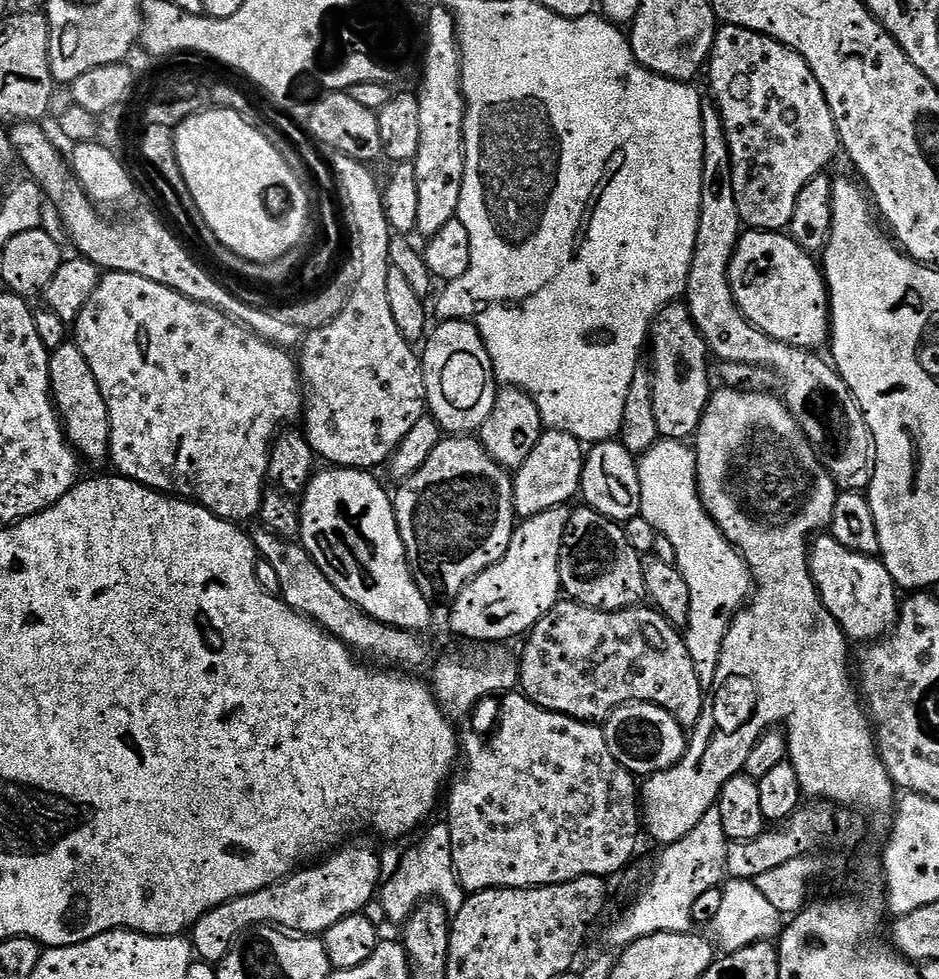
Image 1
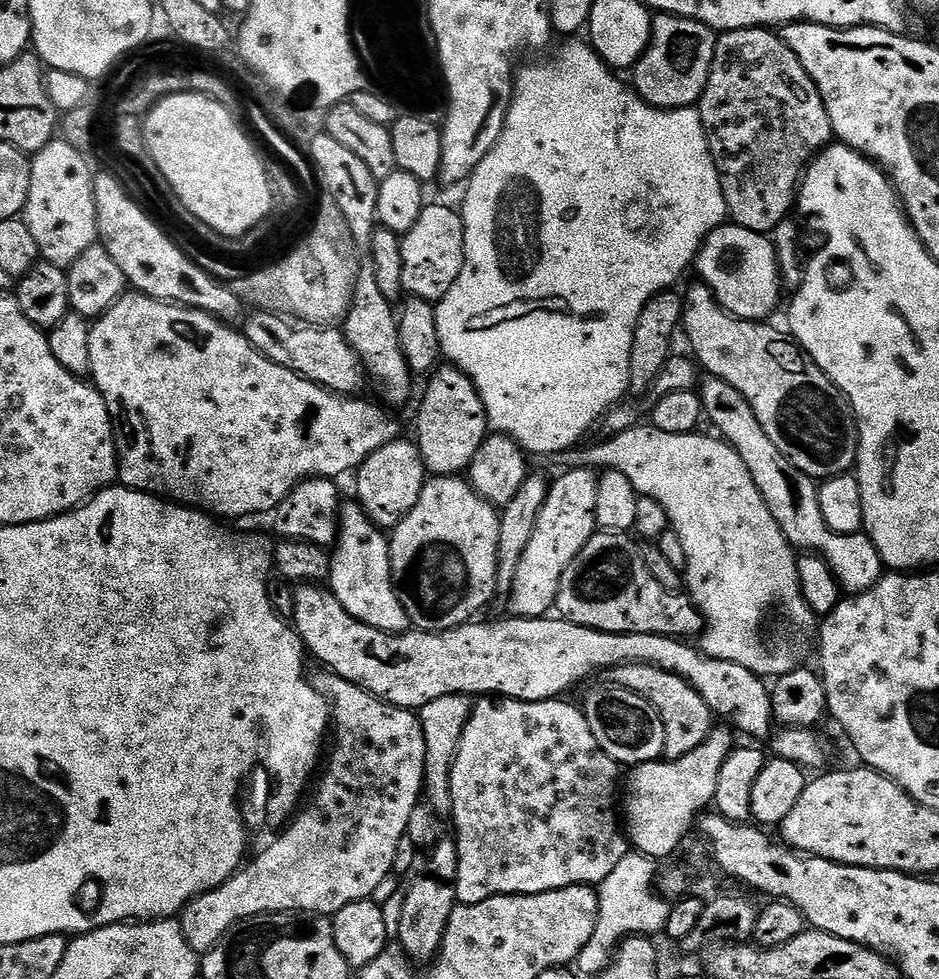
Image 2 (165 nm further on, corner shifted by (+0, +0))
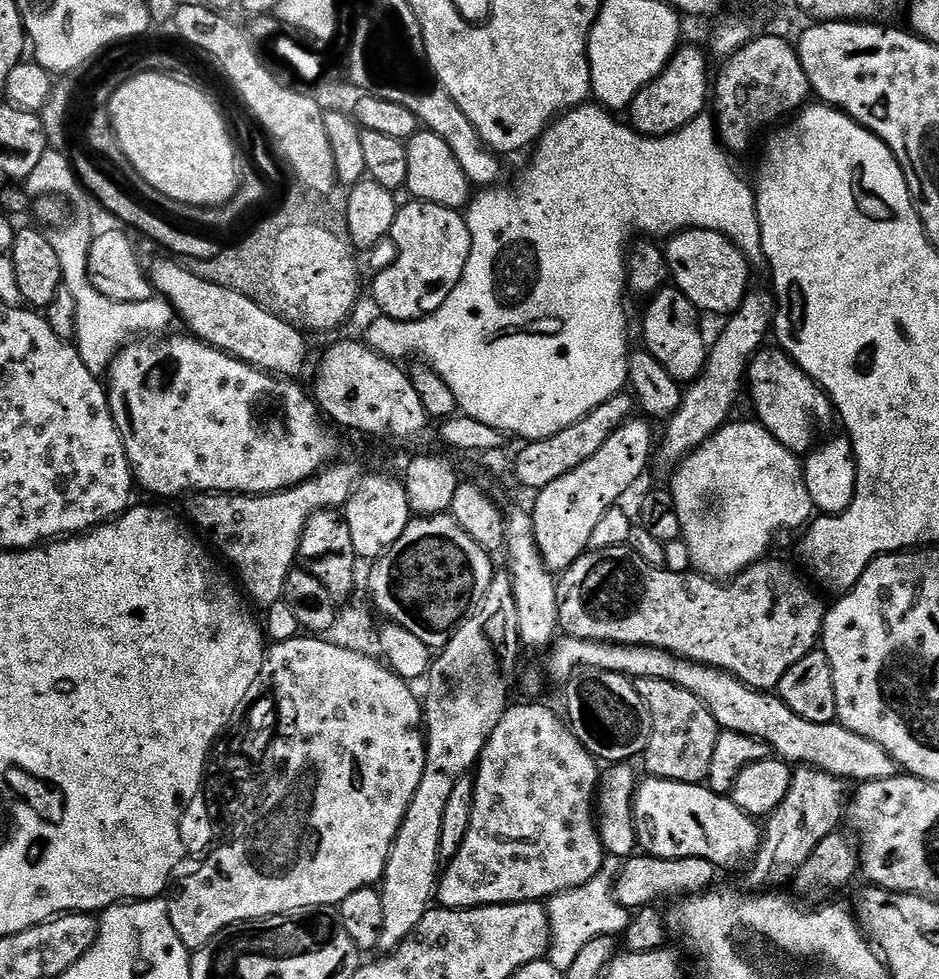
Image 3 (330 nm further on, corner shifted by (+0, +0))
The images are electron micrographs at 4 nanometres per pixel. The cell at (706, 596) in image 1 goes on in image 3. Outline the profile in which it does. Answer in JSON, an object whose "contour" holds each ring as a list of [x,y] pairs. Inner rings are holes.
{"contour":[[[729,422],[723,428],[714,433],[710,439],[703,444],[701,448],[695,448],[691,454],[685,456],[680,461],[676,472],[672,476],[672,504],[675,514],[680,523],[680,535],[686,542],[686,546],[690,546],[690,562],[693,569],[699,572],[701,576],[715,578],[721,582],[727,581],[729,578],[735,578],[741,572],[745,572],[751,564],[758,564],[761,560],[769,555],[768,547],[772,544],[776,532],[780,532],[783,528],[803,529],[805,525],[813,519],[814,509],[812,499],[806,490],[806,482],[804,481],[804,470],[802,467],[801,457],[791,452],[786,446],[782,446],[782,442],[778,442],[778,438],[774,438],[774,434],[770,434],[770,430],[766,430],[764,425],[759,422],[751,422],[752,424],[735,424]]]}

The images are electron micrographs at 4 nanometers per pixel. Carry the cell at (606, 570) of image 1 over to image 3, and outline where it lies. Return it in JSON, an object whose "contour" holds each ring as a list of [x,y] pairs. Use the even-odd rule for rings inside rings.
{"contour":[[[627,546],[589,550],[575,560],[572,567],[559,577],[556,585],[558,618],[560,619],[559,631],[565,636],[573,636],[583,640],[602,640],[605,644],[645,644],[651,648],[664,648],[668,652],[673,652],[675,656],[681,656],[699,664],[709,664],[712,668],[720,668],[723,672],[737,676],[743,684],[748,684],[757,690],[779,689],[786,670],[790,670],[790,666],[794,666],[799,660],[806,658],[806,654],[810,654],[817,647],[824,630],[826,604],[823,604],[816,597],[817,589],[799,571],[796,573],[790,565],[783,564],[780,560],[772,559],[765,558],[758,564],[751,564],[745,572],[741,572],[739,576],[729,579],[727,583],[724,583],[715,578],[701,576],[695,570],[683,572],[682,574],[674,574],[664,568],[652,568],[641,556],[636,555]]]}

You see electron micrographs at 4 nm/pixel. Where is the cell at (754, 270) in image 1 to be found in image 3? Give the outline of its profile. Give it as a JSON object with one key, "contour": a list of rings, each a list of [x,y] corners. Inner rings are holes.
{"contour":[[[687,228],[667,241],[666,255],[671,283],[686,294],[701,313],[713,312],[719,318],[727,317],[736,311],[750,291],[748,259],[733,240],[722,234],[705,228]]]}

